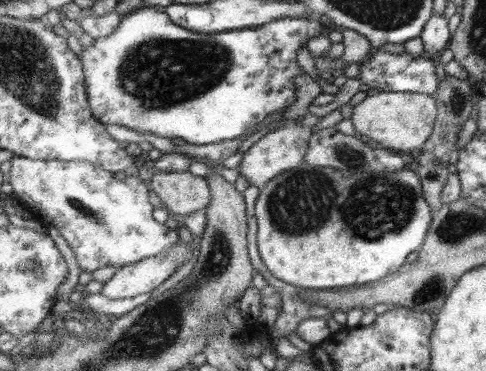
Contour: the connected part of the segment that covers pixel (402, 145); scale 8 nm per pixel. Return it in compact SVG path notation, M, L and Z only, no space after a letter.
M386 92L364 95L351 115L356 133L376 147L393 151L413 151L421 149L433 131L437 119L437 101L431 95L409 92Z

